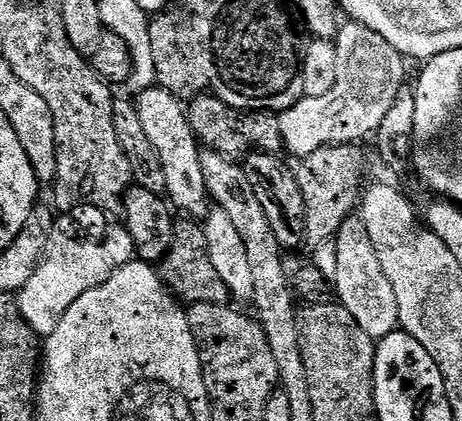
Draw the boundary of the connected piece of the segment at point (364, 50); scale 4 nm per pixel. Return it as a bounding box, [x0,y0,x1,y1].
[279,20,409,159]

